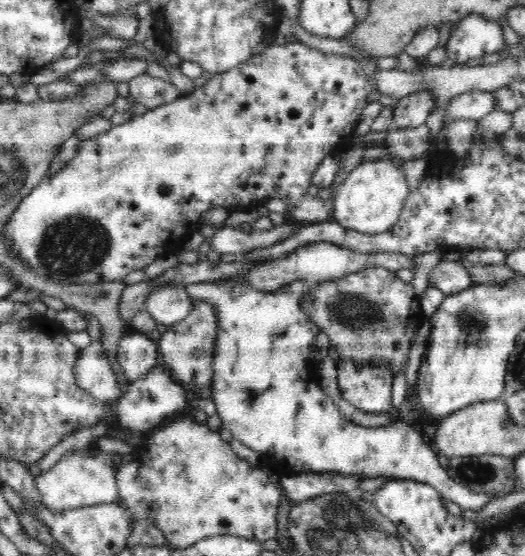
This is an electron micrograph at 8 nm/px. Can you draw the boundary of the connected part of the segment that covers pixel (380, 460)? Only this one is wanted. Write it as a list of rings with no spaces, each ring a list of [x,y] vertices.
[[[297,280],[291,282],[287,286],[282,286],[273,292],[261,292],[260,290],[250,287],[248,284],[240,284],[239,282],[220,282],[220,283],[192,283],[188,285],[187,293],[188,296],[196,301],[201,300],[210,305],[216,310],[217,320],[217,332],[215,341],[215,352],[212,360],[212,370],[214,370],[214,375],[212,375],[212,400],[215,403],[216,411],[218,417],[221,419],[222,428],[230,431],[231,437],[244,443],[244,445],[249,448],[254,449],[254,451],[260,452],[262,455],[262,461],[268,454],[274,455],[277,462],[285,461],[289,463],[294,468],[294,474],[304,473],[313,474],[325,471],[338,472],[338,474],[350,475],[350,476],[360,476],[362,481],[364,479],[372,479],[372,477],[389,477],[389,479],[400,479],[400,480],[416,480],[419,482],[424,482],[432,485],[432,487],[438,490],[438,493],[442,497],[453,501],[458,504],[463,510],[480,510],[482,506],[486,505],[492,499],[500,497],[500,494],[488,494],[488,492],[476,492],[476,490],[470,490],[468,486],[463,483],[454,481],[448,474],[448,471],[440,465],[437,460],[437,452],[432,444],[430,444],[425,438],[423,433],[419,431],[419,427],[415,425],[407,424],[404,420],[394,419],[385,426],[378,427],[368,427],[356,425],[344,415],[340,413],[337,409],[337,405],[332,401],[332,398],[324,393],[322,388],[320,389],[306,389],[306,383],[310,379],[310,373],[306,369],[306,361],[308,361],[308,355],[312,353],[312,343],[314,343],[319,329],[317,325],[314,325],[308,317],[300,309],[300,299],[303,297],[310,288],[313,288],[314,283],[308,281]]]

